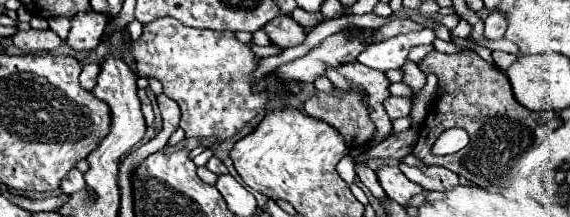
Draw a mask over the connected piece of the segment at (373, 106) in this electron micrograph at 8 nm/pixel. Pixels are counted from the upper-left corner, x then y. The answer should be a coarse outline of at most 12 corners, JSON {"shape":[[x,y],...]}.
{"shape":[[360,62],[328,68],[326,76],[344,92],[360,92],[380,144],[392,132],[382,102],[390,82],[384,72]]}

